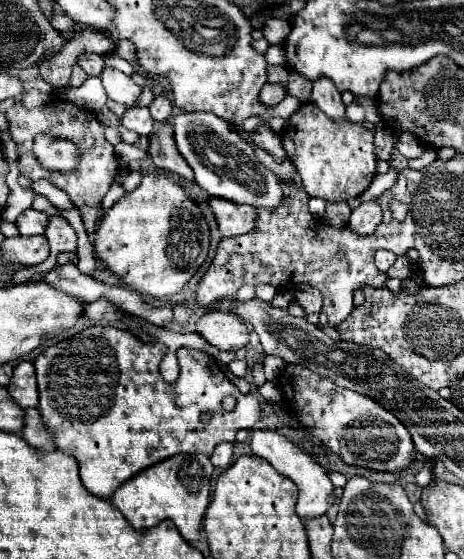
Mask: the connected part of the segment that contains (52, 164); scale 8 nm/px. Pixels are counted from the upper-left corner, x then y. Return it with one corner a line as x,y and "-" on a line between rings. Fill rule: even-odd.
38,135
34,139
34,153
38,161
52,171
70,171
78,163
76,145
50,135

